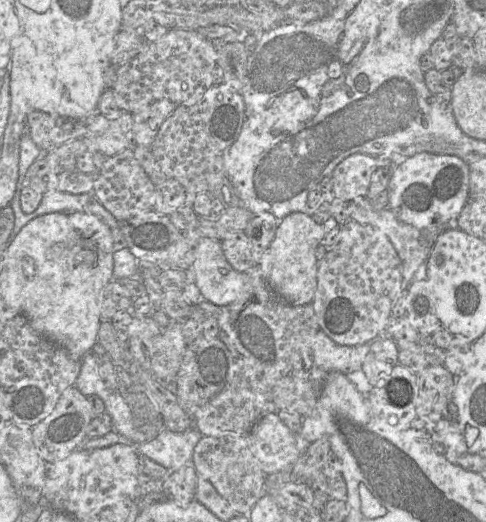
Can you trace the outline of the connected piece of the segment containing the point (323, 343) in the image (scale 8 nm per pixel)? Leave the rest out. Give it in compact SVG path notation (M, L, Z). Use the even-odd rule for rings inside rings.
M319 330L313 340L312 360L315 367L327 374L339 372L344 375L362 370L370 344L341 346Z

